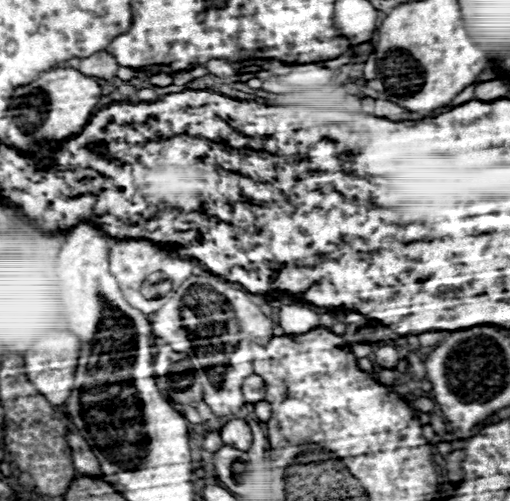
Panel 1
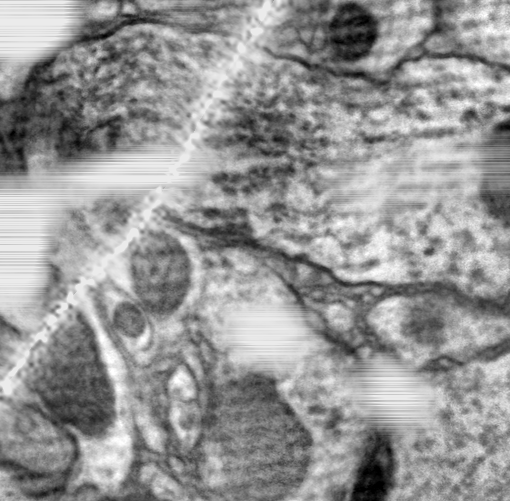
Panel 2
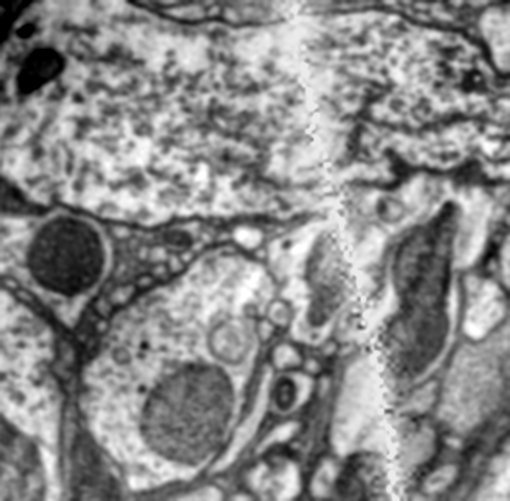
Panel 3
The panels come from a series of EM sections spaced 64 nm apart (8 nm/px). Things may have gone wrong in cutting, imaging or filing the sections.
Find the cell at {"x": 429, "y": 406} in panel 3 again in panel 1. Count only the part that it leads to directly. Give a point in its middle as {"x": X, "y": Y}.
{"x": 84, "y": 464}

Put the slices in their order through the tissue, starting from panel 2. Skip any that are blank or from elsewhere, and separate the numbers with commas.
2, 1, 3

